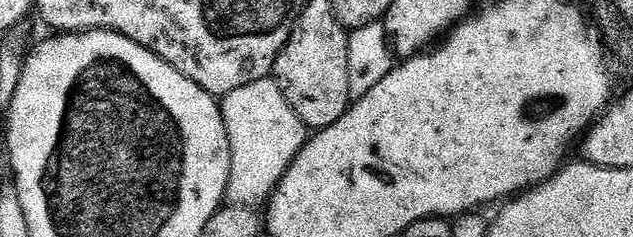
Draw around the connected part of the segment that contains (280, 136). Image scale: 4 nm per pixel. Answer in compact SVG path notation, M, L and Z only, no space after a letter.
M271 78L249 82L249 86L241 86L228 96L222 97L221 111L223 128L227 132L227 149L231 151L231 169L229 170L226 199L235 206L258 205L258 200L262 201L279 183L295 153L307 143L309 130L301 122L301 118L293 114L293 106L289 106L285 94L281 94L278 84Z

